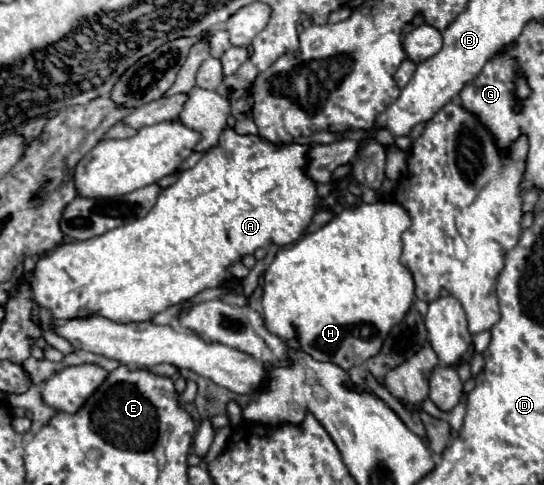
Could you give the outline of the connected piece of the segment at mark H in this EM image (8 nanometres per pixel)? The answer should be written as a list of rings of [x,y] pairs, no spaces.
[[[396,201],[362,203],[334,215],[324,227],[304,235],[288,249],[280,249],[272,265],[264,273],[264,319],[268,331],[282,337],[290,347],[302,349],[318,361],[332,361],[342,369],[362,365],[374,357],[388,331],[404,319],[414,303],[412,273],[400,261],[400,235],[410,227],[412,219]]]

